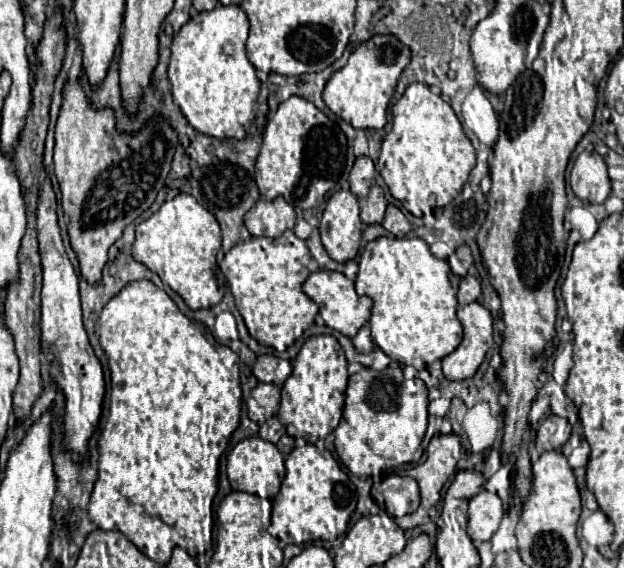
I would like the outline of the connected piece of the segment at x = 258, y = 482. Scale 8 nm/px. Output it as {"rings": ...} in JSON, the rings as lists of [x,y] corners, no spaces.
{"rings":[[[250,436],[240,440],[228,454],[228,480],[232,490],[242,490],[248,494],[256,494],[260,498],[274,498],[280,490],[280,484],[284,480],[286,468],[284,468],[284,458],[278,452],[276,444],[262,440],[260,436]]]}

